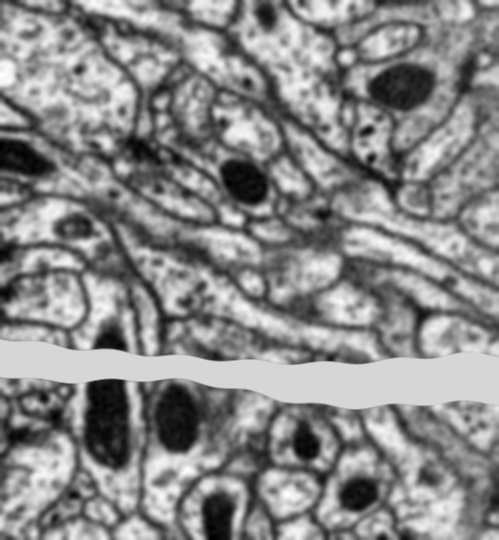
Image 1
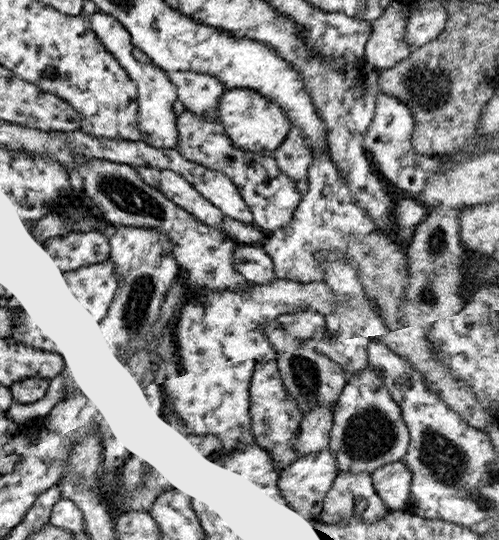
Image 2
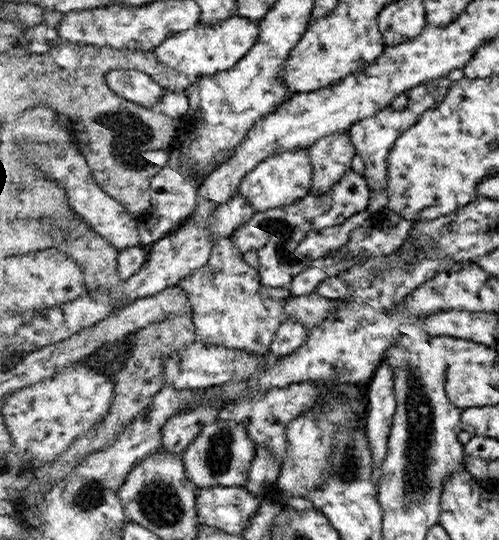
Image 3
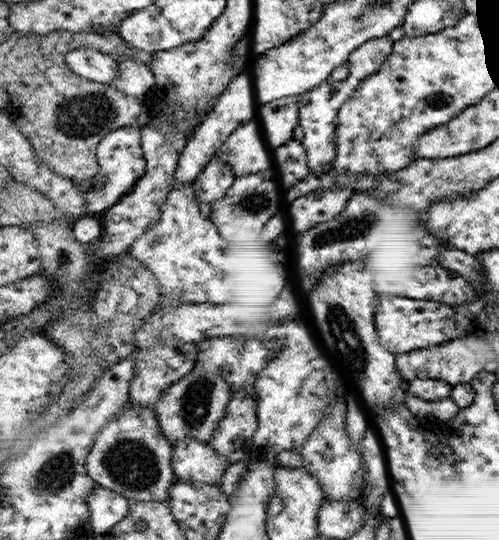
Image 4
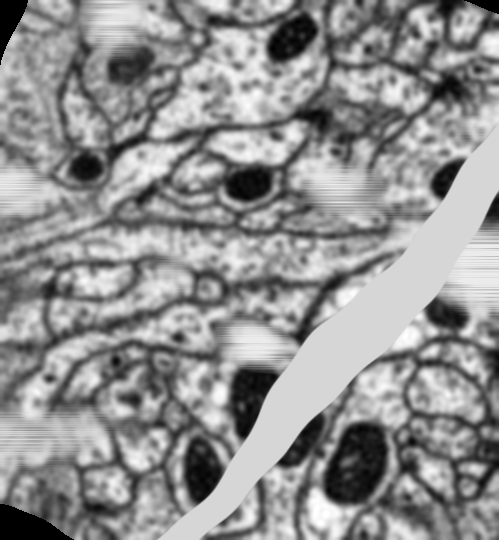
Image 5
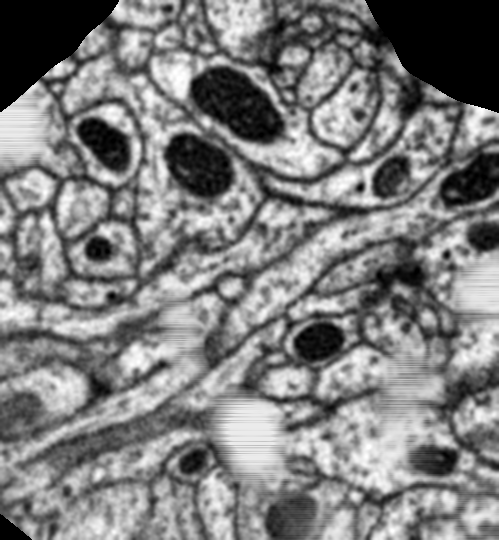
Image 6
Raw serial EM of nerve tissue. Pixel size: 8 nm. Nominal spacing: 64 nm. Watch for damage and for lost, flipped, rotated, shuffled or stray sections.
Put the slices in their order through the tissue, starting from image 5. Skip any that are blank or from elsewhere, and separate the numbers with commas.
5, 6, 1, 3, 4, 2

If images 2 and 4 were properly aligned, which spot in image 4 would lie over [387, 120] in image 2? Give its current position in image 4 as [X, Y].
[124, 145]

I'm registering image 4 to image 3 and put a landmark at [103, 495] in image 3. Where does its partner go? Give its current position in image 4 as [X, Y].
[71, 467]

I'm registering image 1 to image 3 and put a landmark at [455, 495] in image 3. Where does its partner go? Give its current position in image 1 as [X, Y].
[66, 442]

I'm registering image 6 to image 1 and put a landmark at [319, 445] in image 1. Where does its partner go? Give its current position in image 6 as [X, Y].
[98, 263]

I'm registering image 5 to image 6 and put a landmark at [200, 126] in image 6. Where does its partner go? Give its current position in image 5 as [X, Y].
[316, 463]

